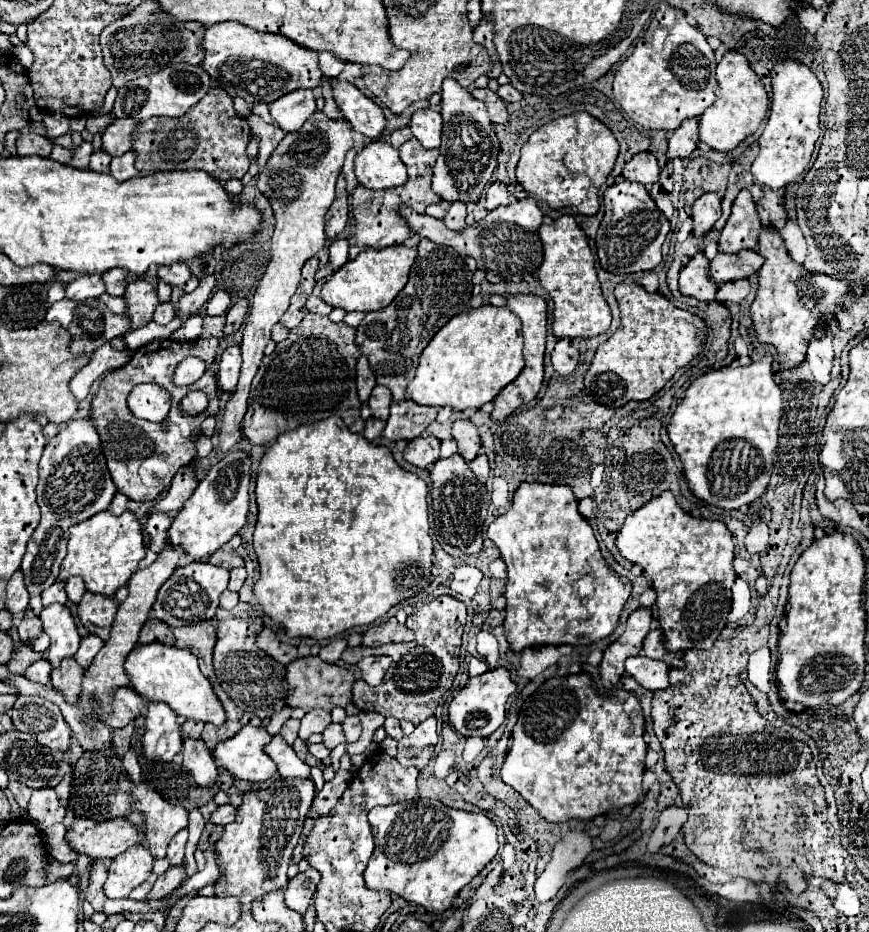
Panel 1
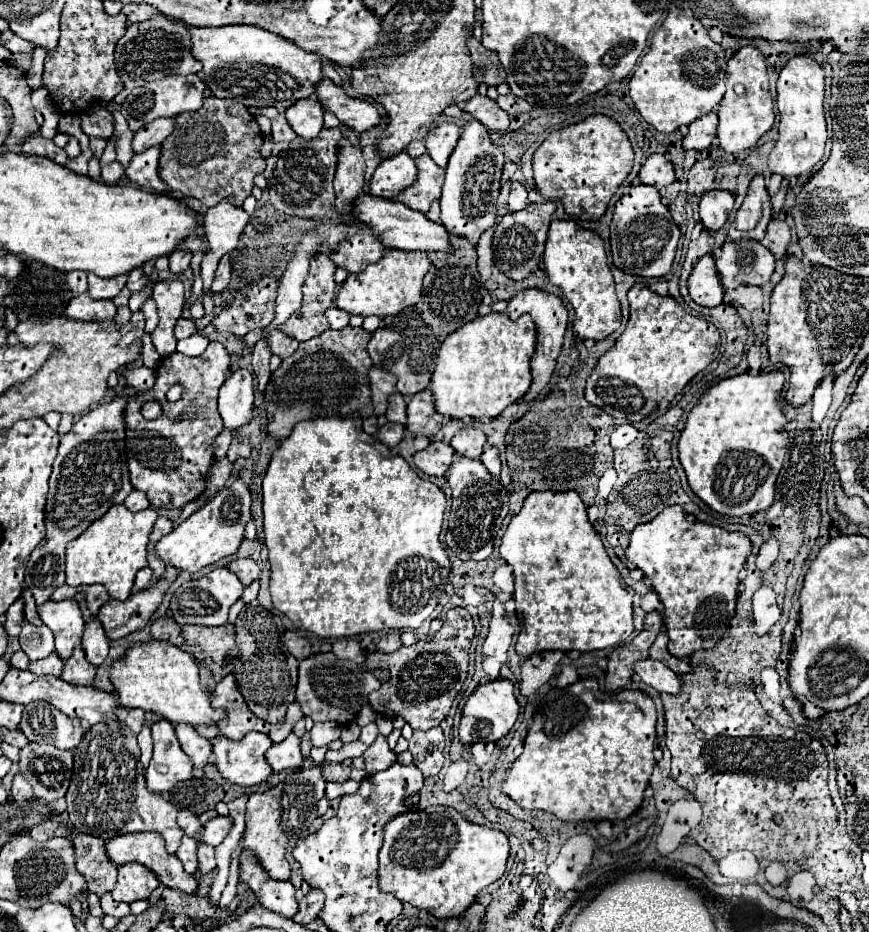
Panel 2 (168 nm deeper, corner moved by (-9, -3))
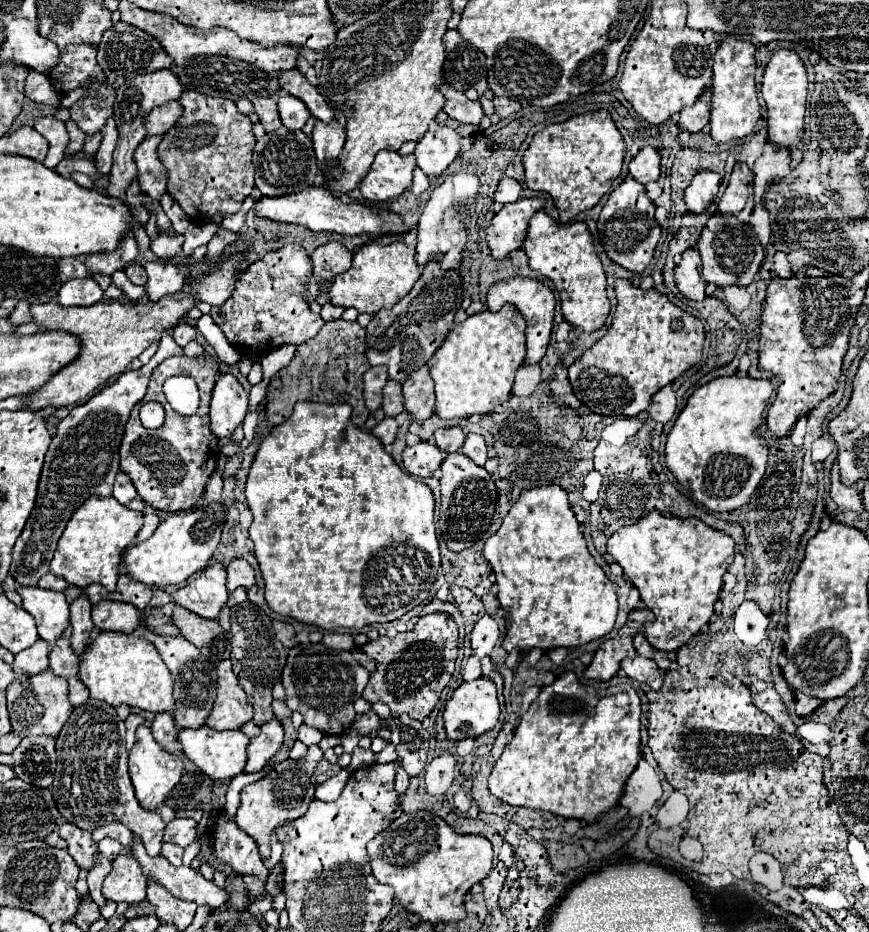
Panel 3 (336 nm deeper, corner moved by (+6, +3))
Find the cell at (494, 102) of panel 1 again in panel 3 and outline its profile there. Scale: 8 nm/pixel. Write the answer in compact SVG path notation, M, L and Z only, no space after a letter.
M442 87L444 91L444 97L446 97L446 105L444 105L444 111L460 121L460 123L472 123L472 125L480 125L480 121L484 119L484 109L480 105L480 101L472 101L468 99L464 93L452 89L452 87Z

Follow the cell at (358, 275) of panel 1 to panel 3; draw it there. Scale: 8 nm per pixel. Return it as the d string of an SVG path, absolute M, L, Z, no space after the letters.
M402 241L394 243L368 243L354 253L352 267L342 275L336 275L328 285L330 303L338 307L354 307L360 313L378 313L380 309L394 307L414 283L420 279L420 267L416 263L416 251Z

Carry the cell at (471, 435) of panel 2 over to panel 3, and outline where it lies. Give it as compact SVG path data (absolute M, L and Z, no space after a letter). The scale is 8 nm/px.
M444 427L444 429L438 429L434 433L436 445L446 453L460 451L464 445L464 439L466 439L466 435L464 435L462 427Z

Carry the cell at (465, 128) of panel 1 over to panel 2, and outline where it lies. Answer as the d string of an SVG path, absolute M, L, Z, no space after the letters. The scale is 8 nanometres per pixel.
M463 113L467 125L461 131L461 139L449 157L443 195L441 195L441 223L449 235L465 237L473 247L477 245L481 233L495 223L495 203L499 195L503 153L495 143L491 143L487 129L479 125L469 113Z

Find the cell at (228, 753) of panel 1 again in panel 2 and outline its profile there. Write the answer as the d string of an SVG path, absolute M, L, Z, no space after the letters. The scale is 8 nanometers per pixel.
M247 733L241 741L217 735L211 739L215 767L223 779L235 785L257 785L273 773L265 761L265 751L273 745L265 733Z

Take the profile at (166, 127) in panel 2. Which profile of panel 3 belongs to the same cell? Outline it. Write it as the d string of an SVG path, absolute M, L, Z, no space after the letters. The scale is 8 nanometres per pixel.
M170 101L162 107L156 107L148 113L148 119L146 119L146 131L148 135L162 135L166 133L176 121L178 117L182 115L182 107L178 105L178 101Z

